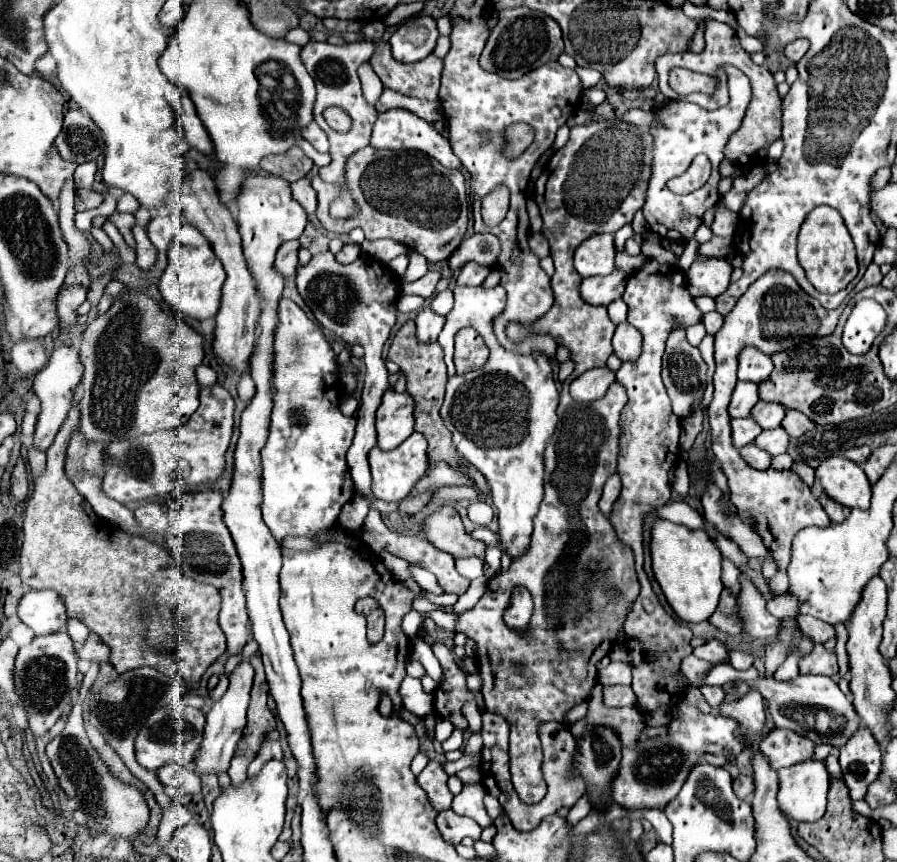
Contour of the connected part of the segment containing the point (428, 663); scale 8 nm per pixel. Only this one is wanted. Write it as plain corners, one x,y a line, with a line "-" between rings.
413,639
413,643
411,643
411,657
417,659
425,667
425,671
427,671
427,675
431,679
435,679
437,683
443,681
443,669
439,665
437,657
433,655
431,647
423,639

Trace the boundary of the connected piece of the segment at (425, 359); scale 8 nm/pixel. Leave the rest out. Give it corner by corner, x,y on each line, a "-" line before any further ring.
407,321
391,339
391,347
387,353
387,359
397,363
399,369
407,375
407,393
413,397
415,401
415,429
421,431
429,443
429,461
431,465
435,465
437,461
447,461
453,469
459,469
459,463
465,463
463,457
459,457
455,453
455,447
451,443
451,435
447,431
447,427
443,425
443,419
439,417
439,409
443,403
443,393
445,393
445,379
447,379
447,369
445,369
445,361
443,361
443,349
439,343
417,343
415,335
413,335
413,321

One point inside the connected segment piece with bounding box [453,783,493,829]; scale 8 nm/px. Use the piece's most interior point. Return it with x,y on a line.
469,802

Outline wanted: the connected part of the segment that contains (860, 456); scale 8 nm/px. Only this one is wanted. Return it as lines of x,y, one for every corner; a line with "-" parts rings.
853,447
853,449
849,449
847,453
845,453
845,457
847,459
851,459
851,461
855,461
855,463
859,463
859,465
863,465
867,459
869,459
869,455
871,455
871,449
869,447

